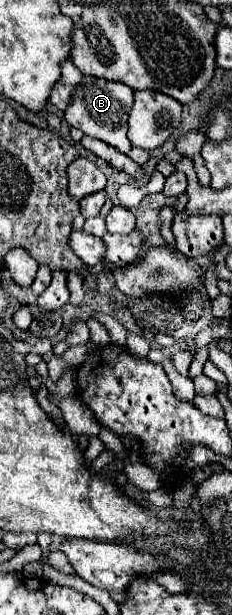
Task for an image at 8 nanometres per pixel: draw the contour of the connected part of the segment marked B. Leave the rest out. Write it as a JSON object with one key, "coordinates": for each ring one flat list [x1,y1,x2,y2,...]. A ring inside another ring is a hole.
{"coordinates":[[82,76,80,84,76,86,72,104,64,112,64,120,70,126,82,130,86,136,98,138,106,144,112,144,120,152,128,154,132,148,132,144,126,136,130,106,132,106,132,90,128,86,124,86,120,82,108,82,102,78,94,78,94,76]]}

